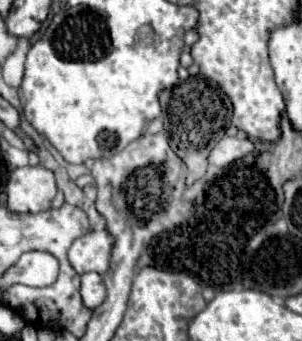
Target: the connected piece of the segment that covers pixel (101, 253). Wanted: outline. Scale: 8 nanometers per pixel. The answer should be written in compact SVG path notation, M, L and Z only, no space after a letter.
M88 232L86 236L74 240L68 258L78 274L98 272L106 274L110 268L114 236L110 232Z

